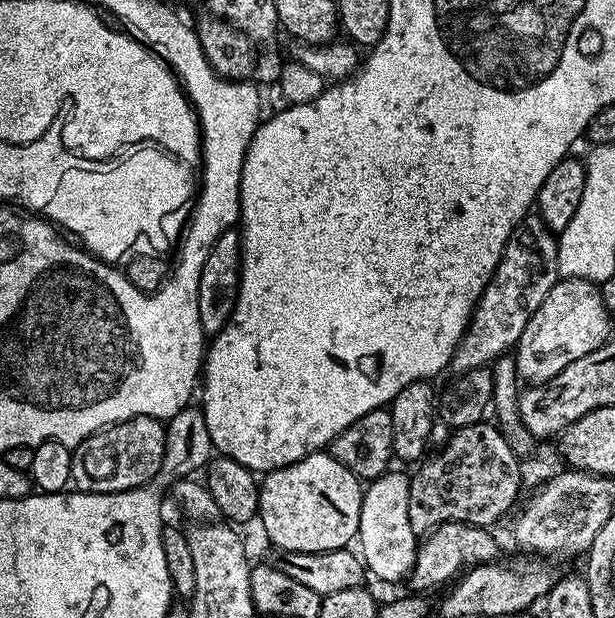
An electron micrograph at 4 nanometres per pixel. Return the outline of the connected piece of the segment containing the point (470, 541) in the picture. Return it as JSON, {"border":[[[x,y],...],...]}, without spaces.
{"border":[[[443,523],[441,527],[435,527],[423,536],[422,542],[416,549],[416,560],[413,569],[406,578],[406,586],[408,585],[412,593],[428,593],[424,591],[432,591],[435,587],[443,588],[445,585],[451,584],[461,573],[470,567],[477,567],[482,563],[494,563],[501,558],[500,547],[496,544],[496,539],[492,536],[493,532],[487,527],[475,527],[469,523]]]}

